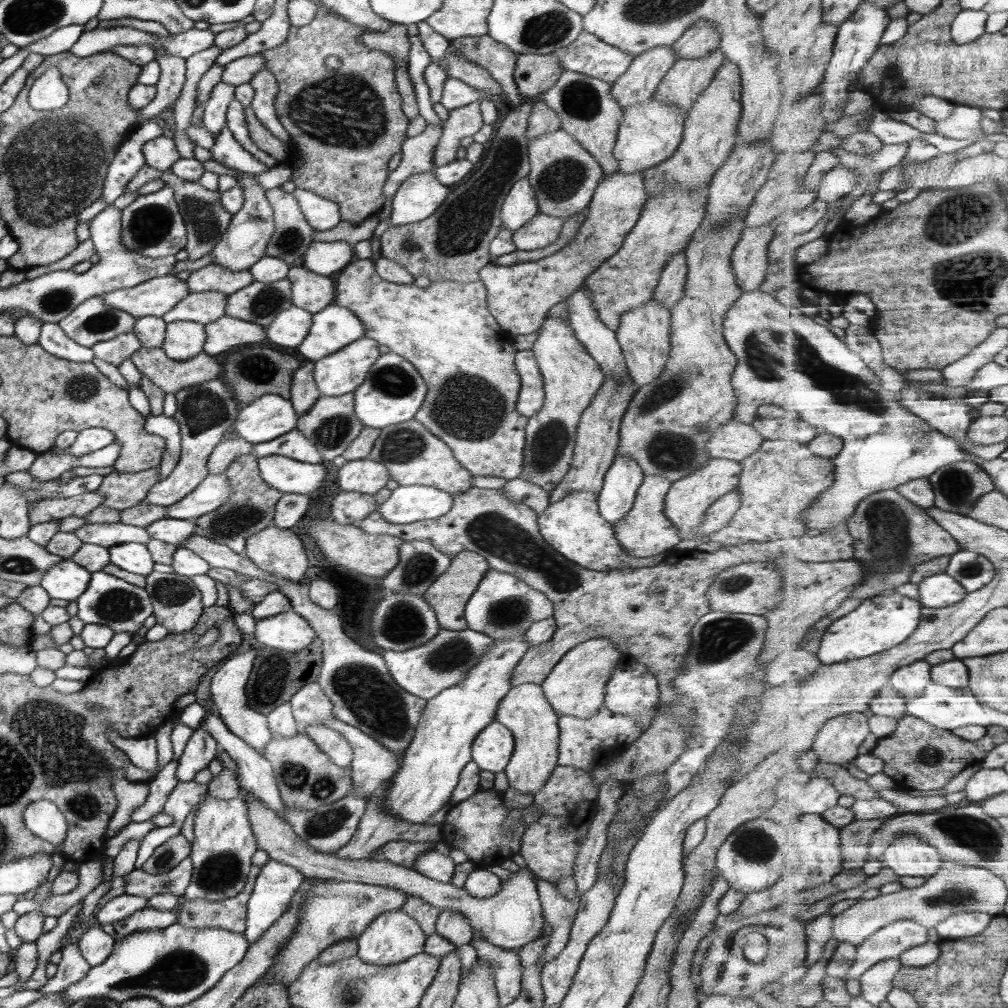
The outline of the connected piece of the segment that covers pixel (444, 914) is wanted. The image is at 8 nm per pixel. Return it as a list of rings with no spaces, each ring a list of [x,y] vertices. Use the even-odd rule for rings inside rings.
[[[446,909],[439,911],[435,933],[457,947],[470,944],[476,936],[472,925],[459,912]]]

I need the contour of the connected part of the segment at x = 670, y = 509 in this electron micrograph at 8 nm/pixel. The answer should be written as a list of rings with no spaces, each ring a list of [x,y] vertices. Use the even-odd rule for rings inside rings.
[[[711,457],[702,468],[688,476],[683,476],[670,485],[664,499],[663,511],[669,517],[669,521],[678,529],[678,537],[682,541],[694,539],[696,529],[701,526],[708,507],[718,500],[718,497],[737,488],[741,470],[741,463],[735,460]]]

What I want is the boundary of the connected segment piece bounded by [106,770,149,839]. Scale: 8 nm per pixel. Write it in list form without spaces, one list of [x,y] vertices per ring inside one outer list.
[[[113,770],[111,781],[112,790],[117,798],[117,810],[107,826],[106,836],[108,839],[116,835],[119,828],[123,828],[131,822],[130,817],[134,810],[142,806],[149,795],[147,782],[128,782],[123,770]]]

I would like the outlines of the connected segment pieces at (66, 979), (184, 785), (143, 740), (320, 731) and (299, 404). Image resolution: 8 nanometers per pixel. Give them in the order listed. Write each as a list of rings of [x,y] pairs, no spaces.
[[[68,943],[60,948],[61,961],[57,964],[56,974],[39,988],[43,995],[63,992],[71,984],[82,980],[90,970],[90,964],[80,954],[77,943]]]
[[[194,780],[190,782],[178,781],[178,784],[168,795],[163,812],[182,824],[188,814],[196,808],[195,806],[205,798],[208,791],[208,785],[200,785]]]
[[[114,730],[108,731],[107,736],[110,736],[113,745],[123,750],[131,763],[138,766],[138,768],[154,771],[155,774],[160,770],[157,759],[157,740],[154,735],[122,738]]]
[[[322,723],[307,725],[301,728],[325,752],[334,764],[342,768],[350,767],[353,759],[353,750],[350,743],[333,728]]]
[[[306,360],[298,370],[294,371],[291,382],[290,402],[298,416],[306,414],[315,403],[315,400],[321,395],[314,378],[315,363]]]

